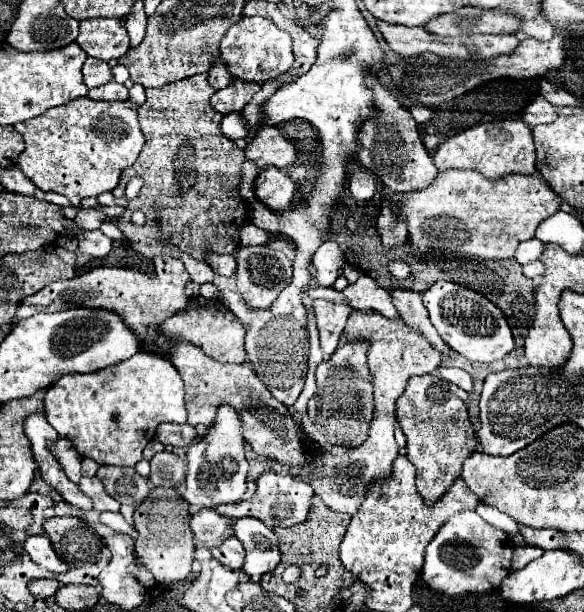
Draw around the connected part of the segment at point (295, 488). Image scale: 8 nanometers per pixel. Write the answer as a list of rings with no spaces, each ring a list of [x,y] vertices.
[[[263,471],[257,483],[257,491],[251,499],[235,503],[235,505],[219,505],[215,507],[219,513],[239,519],[239,517],[255,517],[261,519],[267,527],[291,527],[297,523],[303,523],[307,519],[309,507],[311,507],[313,489],[309,483],[299,481],[299,477],[287,473],[287,471]]]

